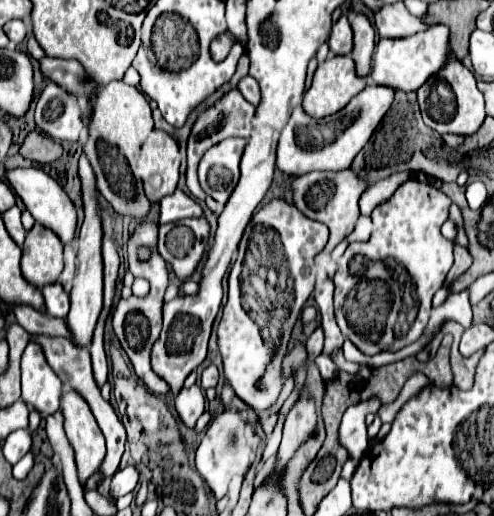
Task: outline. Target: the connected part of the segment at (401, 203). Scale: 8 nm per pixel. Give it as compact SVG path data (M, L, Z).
M407 179L385 203L377 205L371 213L373 233L365 243L349 243L347 251L337 263L335 281L335 317L345 337L349 337L355 347L373 357L381 351L399 351L415 343L429 321L431 299L437 289L443 287L445 277L453 265L453 243L441 237L441 225L449 219L451 199L435 189L431 183L421 183L417 179Z

